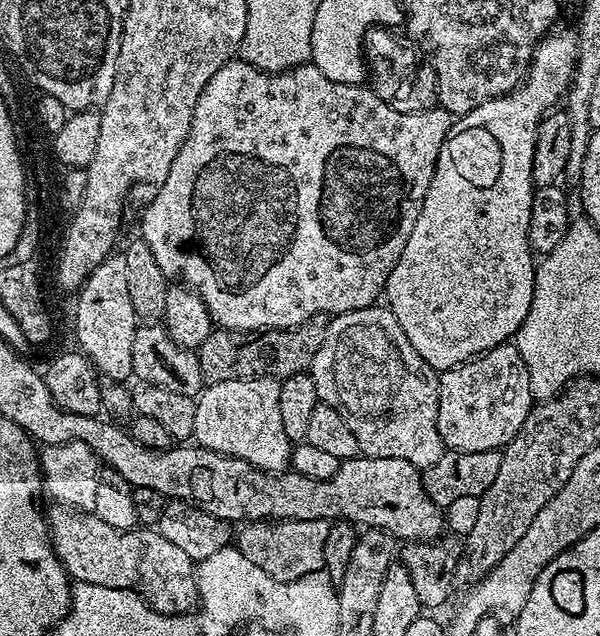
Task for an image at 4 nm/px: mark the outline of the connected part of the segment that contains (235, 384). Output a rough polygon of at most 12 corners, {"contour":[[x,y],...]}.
{"contour":[[217,380],[191,439],[264,472],[290,464],[281,381]]}

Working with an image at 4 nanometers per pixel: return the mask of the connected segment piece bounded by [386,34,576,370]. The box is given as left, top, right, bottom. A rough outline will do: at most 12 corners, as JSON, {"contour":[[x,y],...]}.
{"contour":[[544,37],[453,119],[388,275],[435,370],[509,343],[534,298],[536,128],[576,72]]}

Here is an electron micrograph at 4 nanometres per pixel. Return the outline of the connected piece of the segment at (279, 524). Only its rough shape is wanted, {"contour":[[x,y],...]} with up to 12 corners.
{"contour":[[257,520],[235,547],[270,578],[324,567],[326,520]]}

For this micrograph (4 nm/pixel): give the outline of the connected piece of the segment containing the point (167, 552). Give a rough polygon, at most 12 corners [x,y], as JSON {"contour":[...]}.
{"contour":[[56,510],[73,581],[126,588],[167,616],[193,611],[198,568],[148,526]]}

